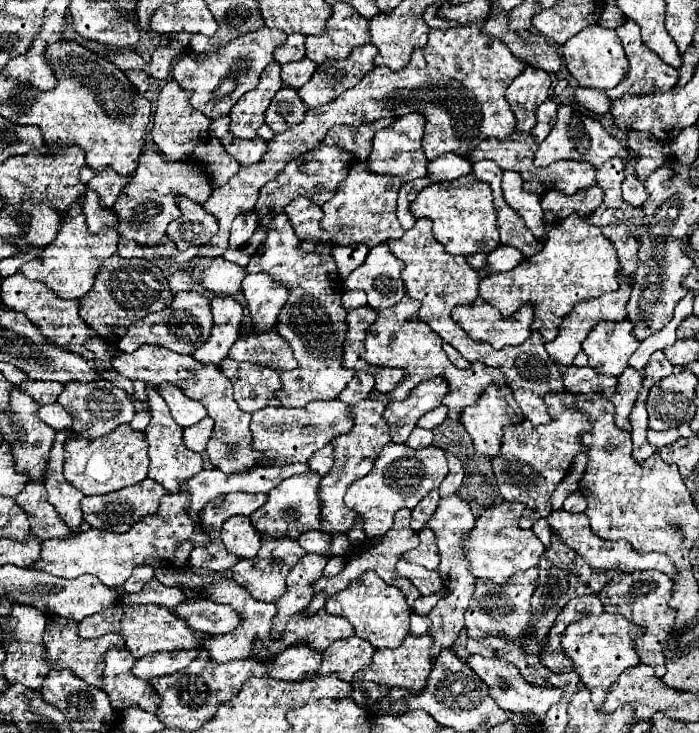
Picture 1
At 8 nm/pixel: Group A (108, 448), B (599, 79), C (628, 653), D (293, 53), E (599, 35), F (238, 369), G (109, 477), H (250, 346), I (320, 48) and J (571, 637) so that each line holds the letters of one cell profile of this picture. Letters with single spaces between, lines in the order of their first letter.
A G
B E
C J
D
F
H
I

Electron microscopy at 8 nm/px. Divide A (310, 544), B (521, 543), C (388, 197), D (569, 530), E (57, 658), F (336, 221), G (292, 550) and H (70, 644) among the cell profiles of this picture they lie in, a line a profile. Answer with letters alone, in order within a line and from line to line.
A
B
C F
D
E H
G

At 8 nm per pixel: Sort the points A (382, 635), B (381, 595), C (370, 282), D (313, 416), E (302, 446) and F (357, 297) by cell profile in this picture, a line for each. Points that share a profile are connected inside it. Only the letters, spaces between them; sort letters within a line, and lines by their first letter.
A B
C
D E
F

